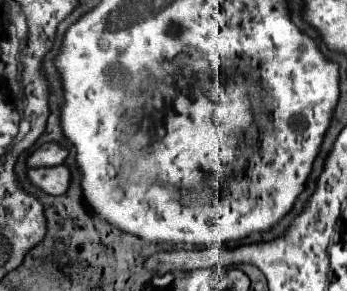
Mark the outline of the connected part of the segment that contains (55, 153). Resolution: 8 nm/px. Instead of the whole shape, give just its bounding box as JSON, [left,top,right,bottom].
[26,143,68,169]

